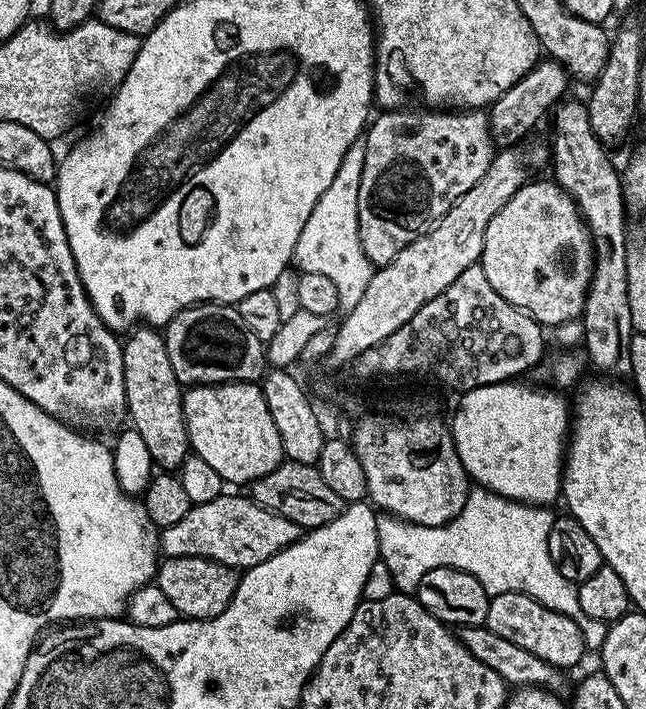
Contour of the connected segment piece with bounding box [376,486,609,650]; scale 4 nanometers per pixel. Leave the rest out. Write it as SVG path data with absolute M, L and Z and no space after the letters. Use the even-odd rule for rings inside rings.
M479 486L473 487L466 498L466 506L449 522L437 528L427 528L421 524L402 522L399 516L384 514L377 519L378 546L380 547L379 563L390 570L393 585L399 591L409 594L415 593L416 588L435 568L457 568L482 582L489 597L507 592L521 592L546 606L550 610L558 610L558 614L566 614L578 626L584 635L584 646L588 650L599 650L604 645L604 639L609 630L609 625L602 620L590 618L578 603L577 585L572 581L562 578L558 566L550 558L548 549L548 535L554 516L547 507L534 504L523 504L517 500L508 500L496 492Z

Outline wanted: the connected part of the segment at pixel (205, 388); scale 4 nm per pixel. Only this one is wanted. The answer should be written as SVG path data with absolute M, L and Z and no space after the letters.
M237 382L235 384L198 384L184 392L184 421L188 431L189 449L202 462L211 468L229 485L251 485L252 481L270 474L285 459L282 438L278 438L278 426L270 418L270 406L266 406L263 387L256 382Z

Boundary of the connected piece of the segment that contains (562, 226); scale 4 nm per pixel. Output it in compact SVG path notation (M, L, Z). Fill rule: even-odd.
M552 178L547 180L536 180L533 182L525 182L514 194L514 198L510 198L510 202L506 202L506 206L502 206L502 210L498 210L498 214L494 214L494 218L490 218L490 226L486 226L486 238L482 246L482 254L479 258L479 265L486 274L486 282L490 282L490 286L495 284L586 284L591 282L593 270L593 246L591 234L587 224L578 224L580 214L574 214L576 207L572 198L566 198L566 194L562 194L562 188Z

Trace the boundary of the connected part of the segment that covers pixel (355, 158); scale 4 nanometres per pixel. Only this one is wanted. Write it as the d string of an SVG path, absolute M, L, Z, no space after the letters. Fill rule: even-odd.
M353 139L346 150L334 178L318 198L316 205L310 210L302 232L298 234L294 264L300 272L326 274L338 286L340 308L350 310L358 306L362 294L366 294L366 286L370 275L370 265L360 249L360 241L356 234L358 218L358 186L362 182L362 170L366 162L366 150L363 139Z

